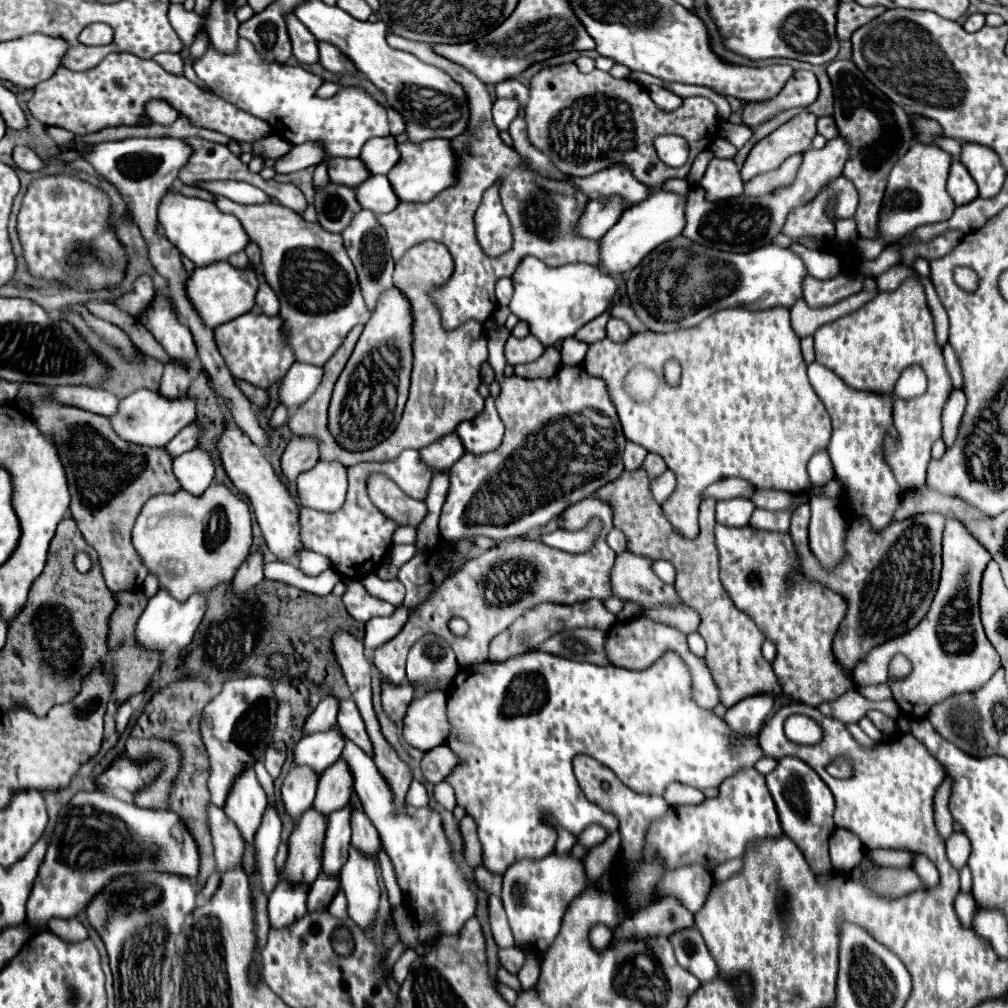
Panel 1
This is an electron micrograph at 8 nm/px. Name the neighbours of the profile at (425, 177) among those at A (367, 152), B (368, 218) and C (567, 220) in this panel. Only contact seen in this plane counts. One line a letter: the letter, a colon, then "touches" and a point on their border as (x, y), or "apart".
A: touches (397, 160)
B: apart
C: touches (444, 187)

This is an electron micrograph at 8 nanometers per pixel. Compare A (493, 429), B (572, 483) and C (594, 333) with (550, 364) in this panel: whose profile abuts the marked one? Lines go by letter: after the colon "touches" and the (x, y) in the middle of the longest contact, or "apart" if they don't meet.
A: apart
B: touches (537, 377)
C: apart

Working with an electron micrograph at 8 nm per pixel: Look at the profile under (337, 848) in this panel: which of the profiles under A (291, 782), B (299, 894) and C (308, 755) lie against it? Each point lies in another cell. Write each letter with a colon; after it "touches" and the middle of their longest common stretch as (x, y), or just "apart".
A: apart
B: apart
C: apart

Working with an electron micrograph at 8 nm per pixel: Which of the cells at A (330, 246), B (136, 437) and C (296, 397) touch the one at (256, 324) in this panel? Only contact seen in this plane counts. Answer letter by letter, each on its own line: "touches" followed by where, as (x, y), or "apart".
A: touches (284, 338)
B: apart
C: touches (287, 371)

